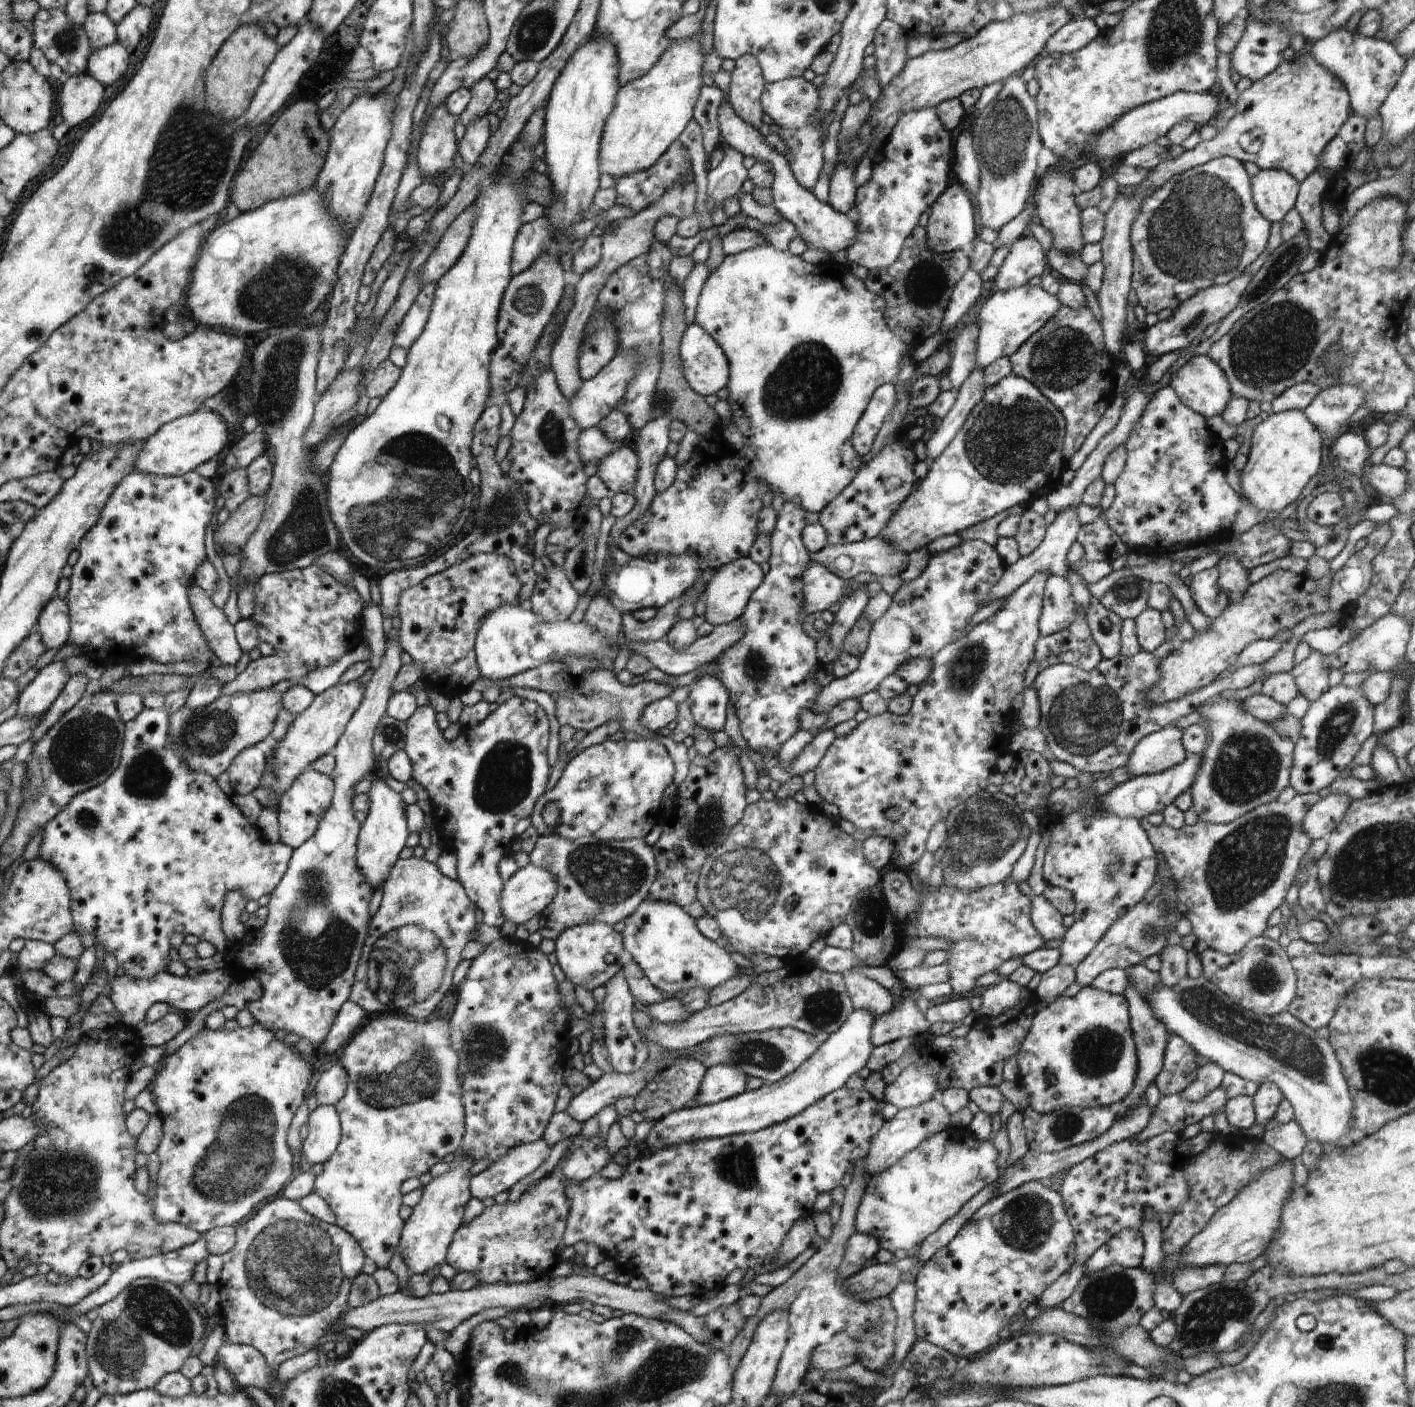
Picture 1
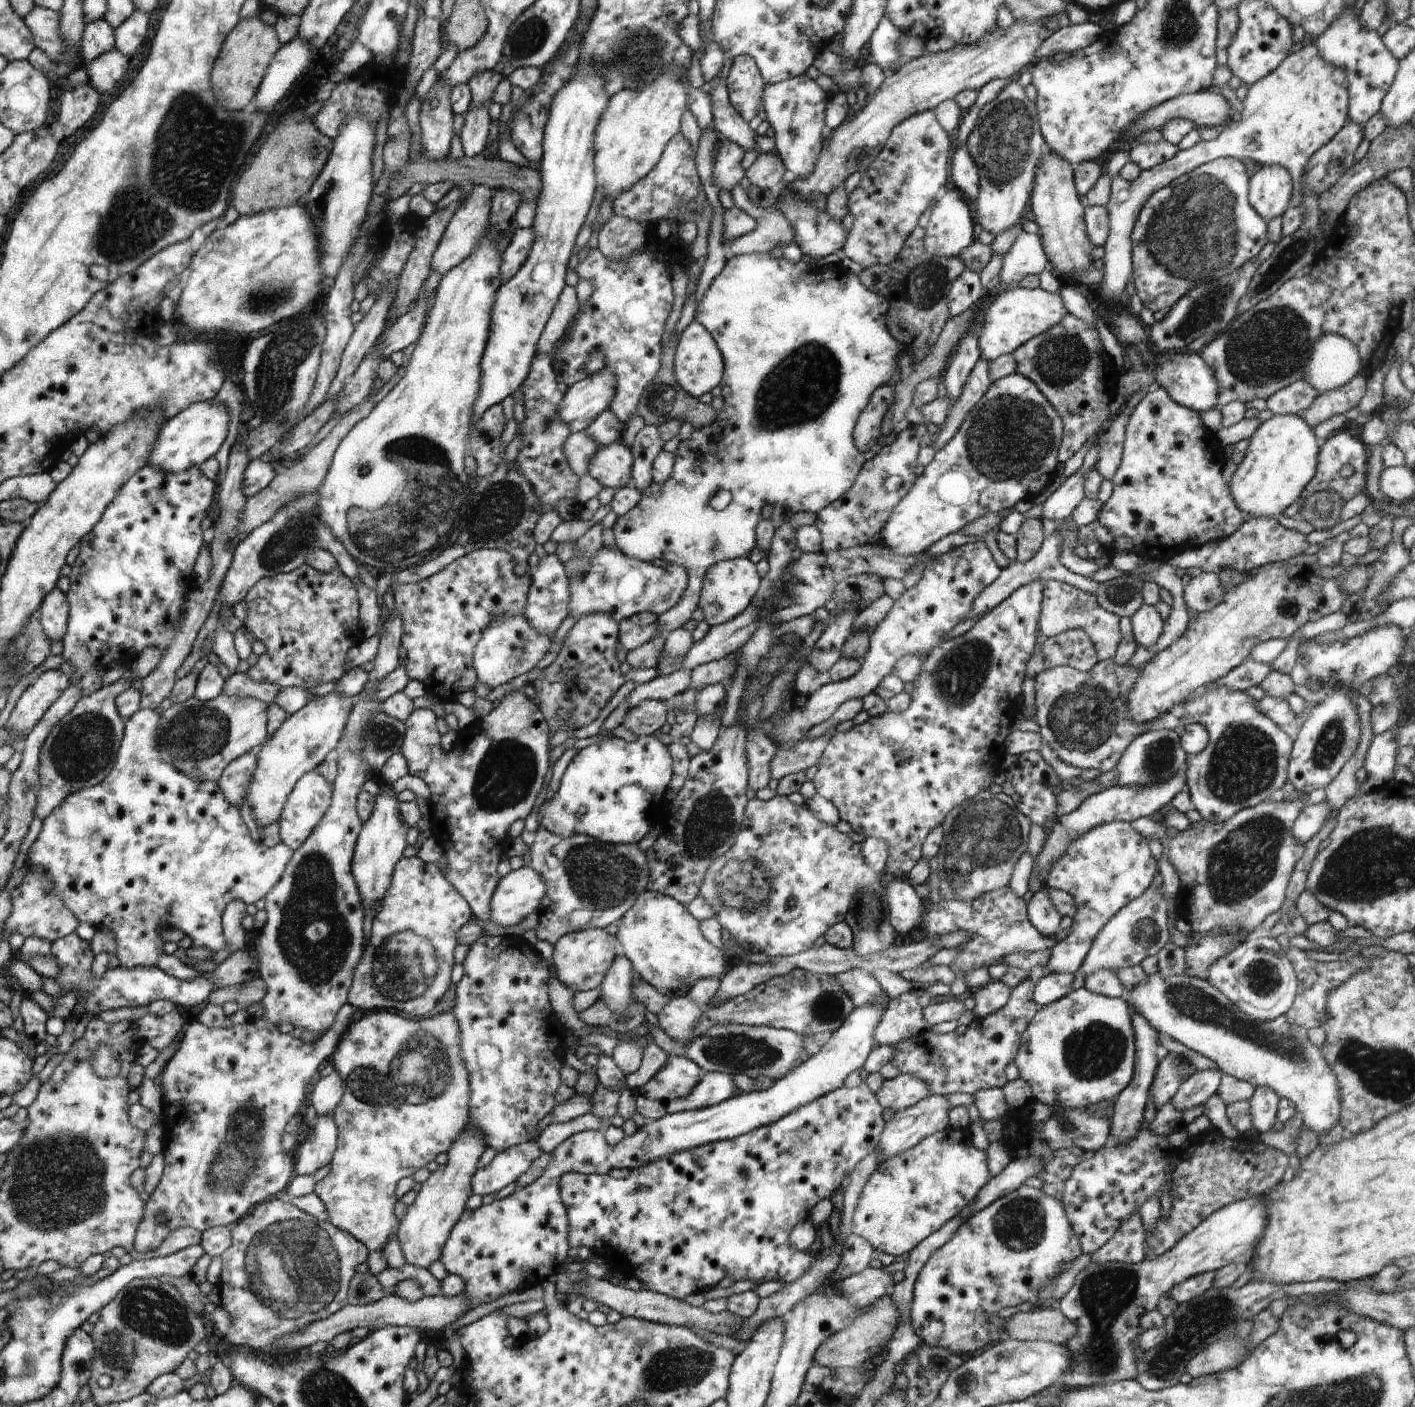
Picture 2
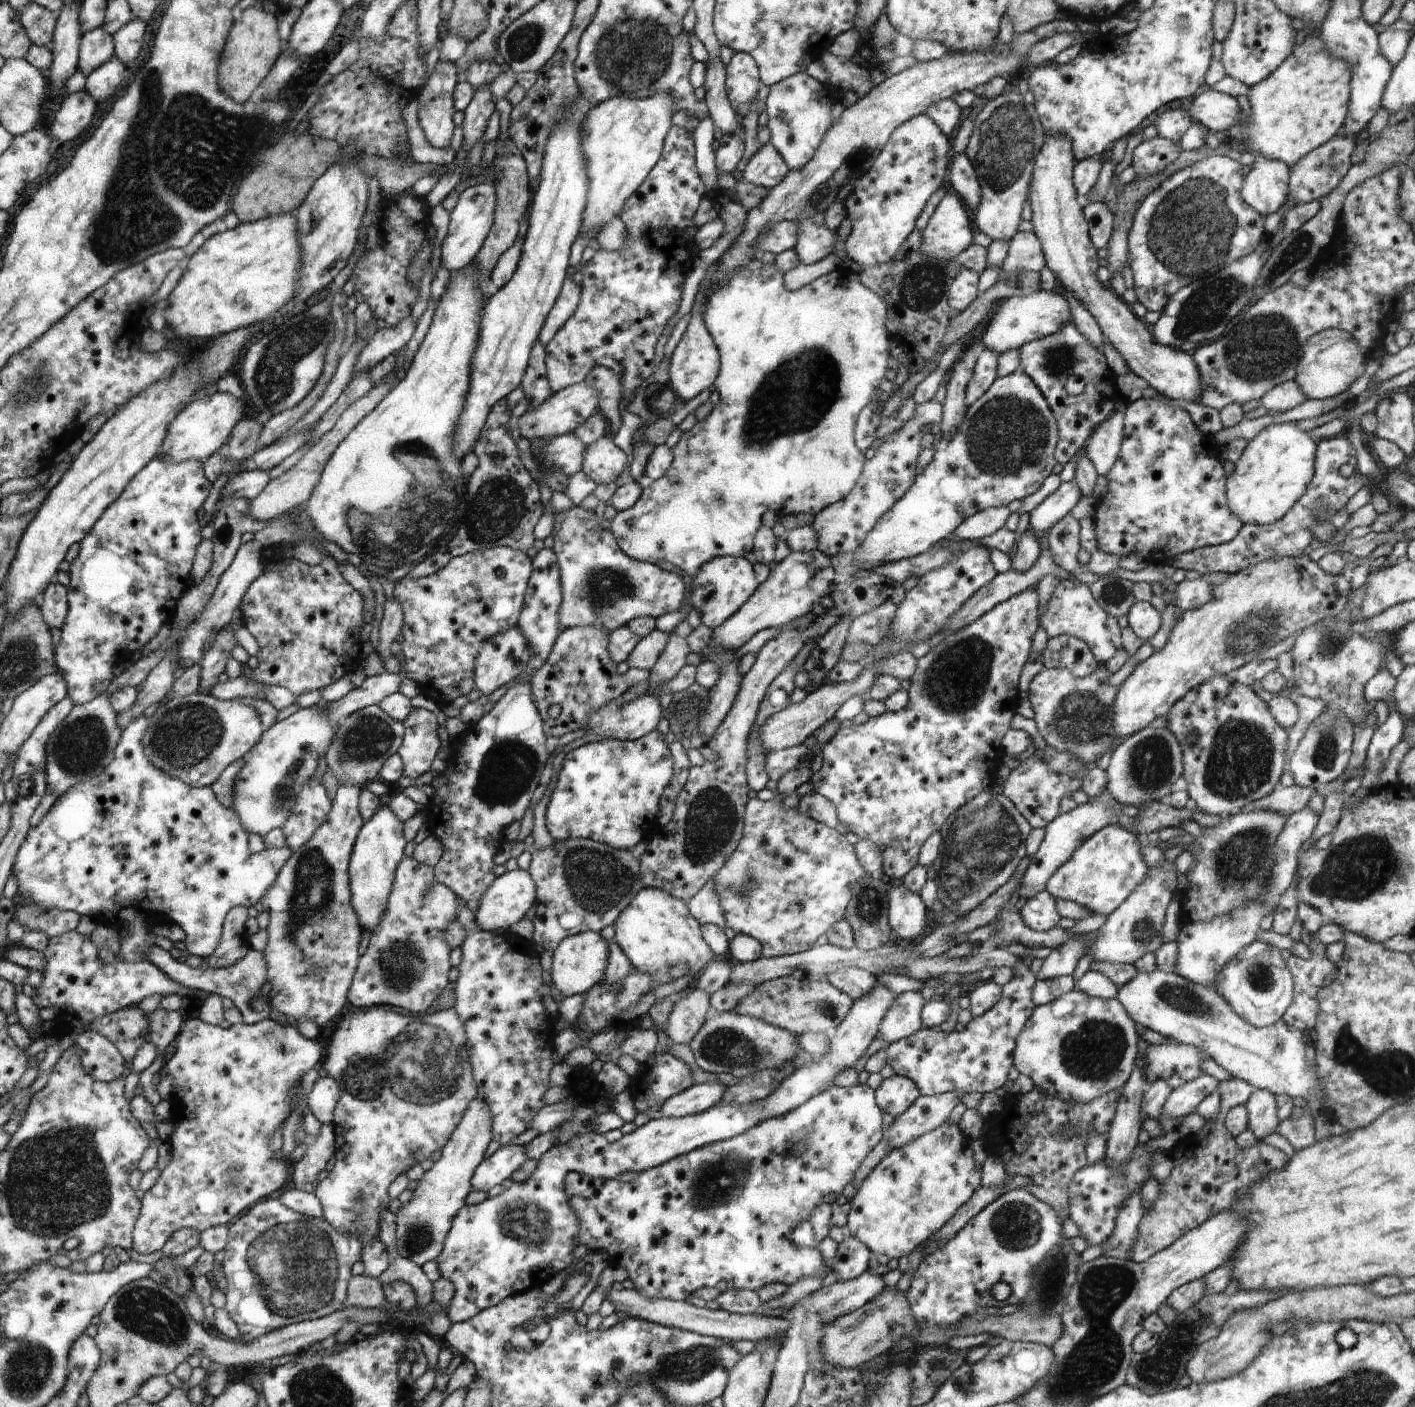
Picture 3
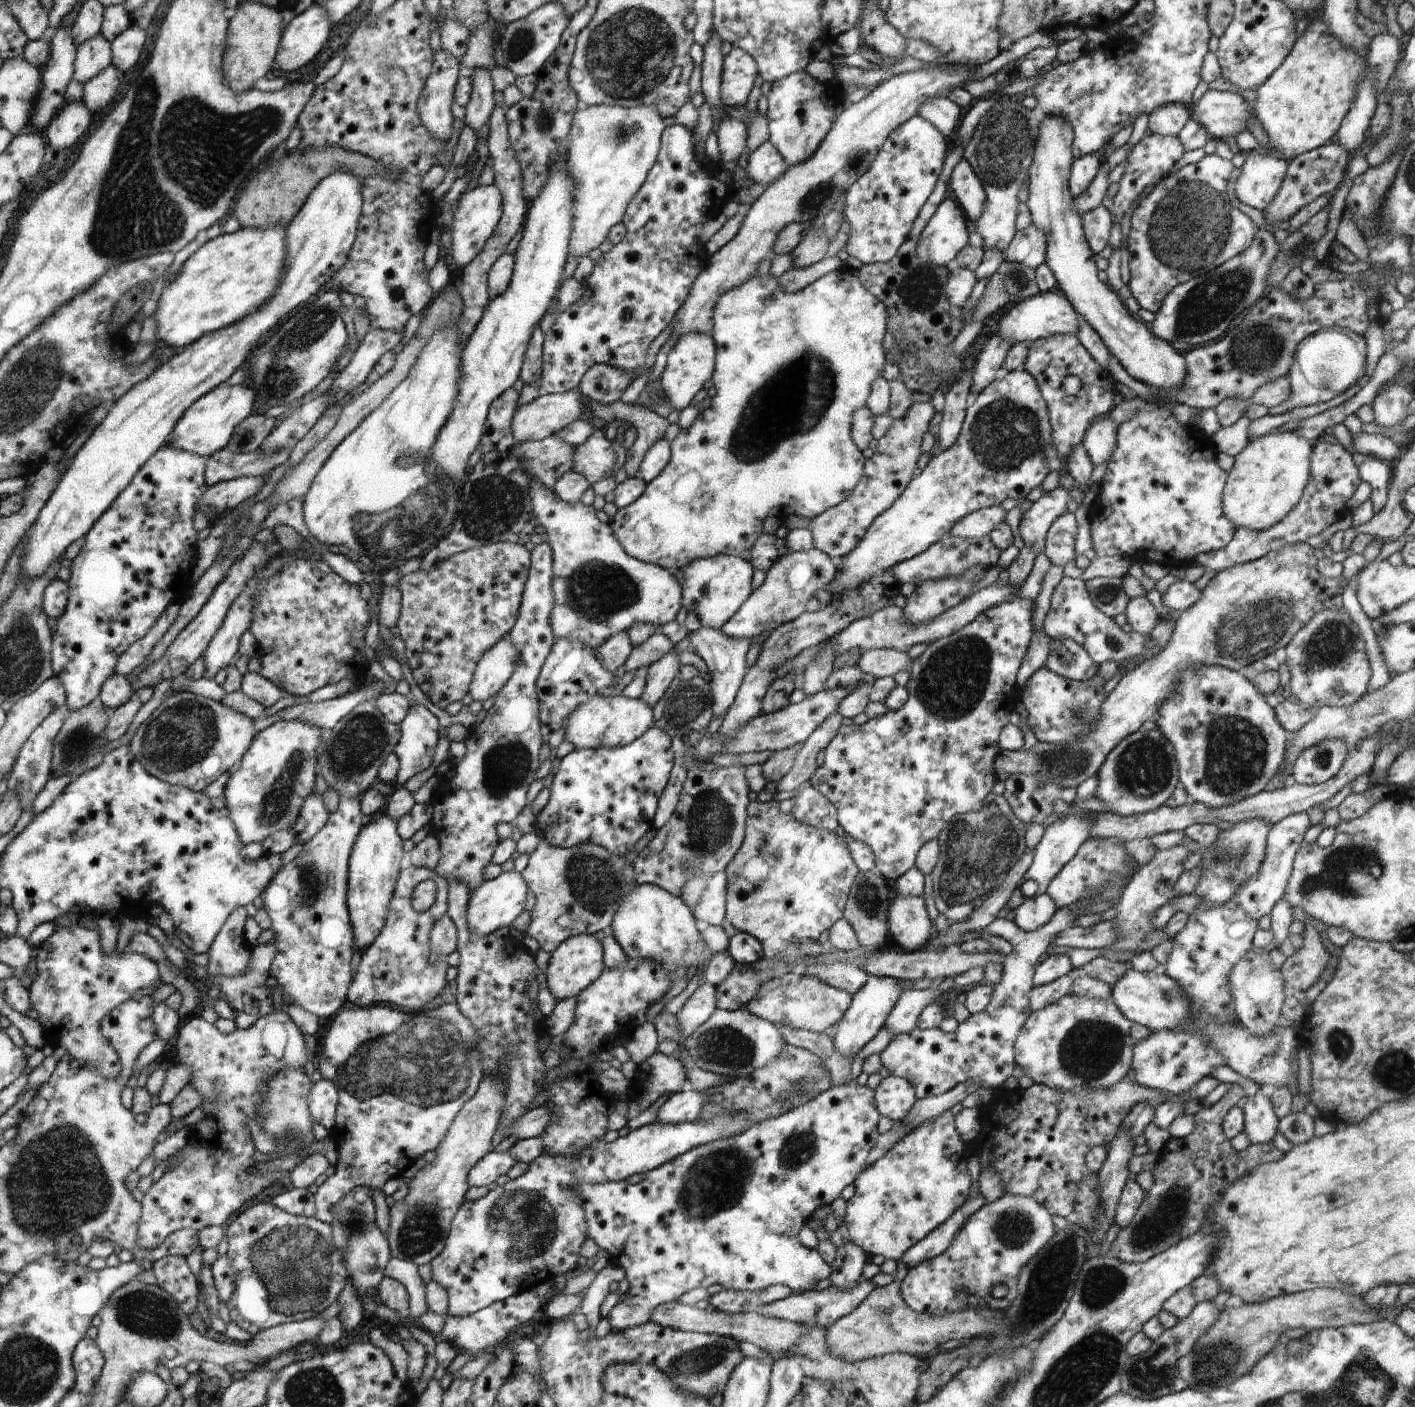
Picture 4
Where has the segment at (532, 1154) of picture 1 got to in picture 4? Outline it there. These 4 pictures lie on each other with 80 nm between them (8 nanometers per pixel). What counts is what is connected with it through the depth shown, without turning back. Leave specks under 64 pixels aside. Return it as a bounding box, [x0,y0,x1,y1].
[469,1150,518,1187]

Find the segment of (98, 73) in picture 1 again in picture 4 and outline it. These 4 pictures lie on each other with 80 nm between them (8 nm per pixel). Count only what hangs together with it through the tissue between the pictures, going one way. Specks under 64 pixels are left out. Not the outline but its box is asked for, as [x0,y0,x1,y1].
[83,64,123,114]

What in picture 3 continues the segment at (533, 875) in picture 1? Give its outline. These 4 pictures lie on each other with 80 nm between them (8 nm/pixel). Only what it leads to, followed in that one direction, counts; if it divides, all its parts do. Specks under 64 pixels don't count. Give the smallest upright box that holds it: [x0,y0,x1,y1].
[475,870,536,933]

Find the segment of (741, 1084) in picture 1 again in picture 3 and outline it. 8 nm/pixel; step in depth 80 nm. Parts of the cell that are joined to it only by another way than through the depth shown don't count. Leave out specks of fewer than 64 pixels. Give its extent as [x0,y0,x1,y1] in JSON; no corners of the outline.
[661,1082,726,1118]

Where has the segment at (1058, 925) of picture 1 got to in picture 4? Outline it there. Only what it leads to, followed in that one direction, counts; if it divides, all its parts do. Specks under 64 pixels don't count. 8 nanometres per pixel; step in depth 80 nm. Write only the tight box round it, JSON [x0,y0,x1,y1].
[1013,893,1058,932]

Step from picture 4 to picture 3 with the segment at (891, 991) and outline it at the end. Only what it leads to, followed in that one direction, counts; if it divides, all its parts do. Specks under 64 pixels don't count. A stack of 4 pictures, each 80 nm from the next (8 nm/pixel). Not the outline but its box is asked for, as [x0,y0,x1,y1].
[435,983,895,1324]

